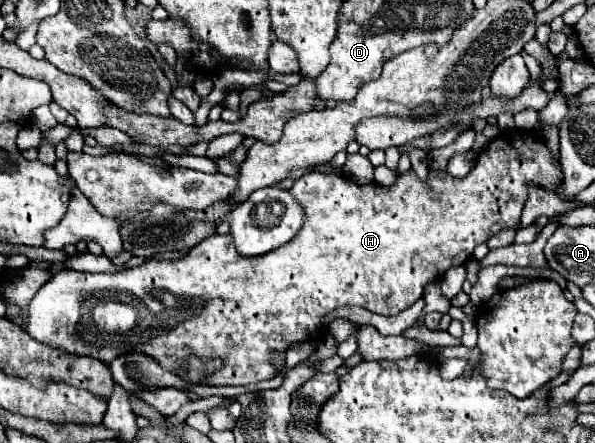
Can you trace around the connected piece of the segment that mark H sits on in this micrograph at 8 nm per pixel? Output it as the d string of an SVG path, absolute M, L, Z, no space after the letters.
M508 130L508 132L500 132L498 138L494 138L488 148L484 152L480 152L476 166L470 170L470 174L462 180L450 178L448 172L430 172L428 182L422 184L414 172L408 172L404 176L398 176L396 184L390 188L384 188L376 182L372 184L356 184L352 178L346 176L334 176L334 174L322 174L322 172L312 172L302 176L300 180L294 182L294 186L290 188L290 194L302 204L304 212L306 212L306 226L302 226L298 230L298 236L294 236L294 240L290 240L290 244L284 244L282 248L276 248L274 252L268 252L266 256L256 256L256 258L244 258L236 252L232 236L224 234L224 236L210 236L206 240L202 240L202 244L194 246L190 250L188 256L184 256L182 260L150 260L142 266L136 268L128 268L128 270L120 270L120 272L110 272L110 274L90 274L90 272L76 272L76 270L60 270L56 272L32 298L30 306L26 308L26 320L24 320L24 328L26 332L52 348L64 350L68 354L80 354L80 356L94 356L96 360L102 360L104 364L110 364L114 358L130 352L142 352L150 358L154 358L162 368L166 368L172 374L178 374L180 378L188 374L188 358L194 354L200 360L214 360L214 358L222 358L222 368L218 368L218 372L210 372L206 374L200 384L206 386L248 386L248 384L256 384L262 380L270 380L278 374L278 366L272 364L272 356L274 354L286 354L286 350L292 344L298 342L308 342L314 340L318 336L318 332L322 332L324 328L324 318L340 308L340 306L362 306L374 314L382 314L382 316L396 316L402 310L410 308L416 300L420 300L420 296L424 294L424 288L438 278L444 276L444 272L450 266L460 266L466 262L466 258L472 258L472 250L478 244L484 244L490 236L498 234L504 228L518 228L520 222L520 214L524 208L524 202L528 198L526 192L526 184L534 182L538 186L544 188L552 188L556 184L562 182L562 172L560 172L560 164L554 160L554 156L550 154L550 150L546 148L542 138L532 138L524 132L516 130Z

